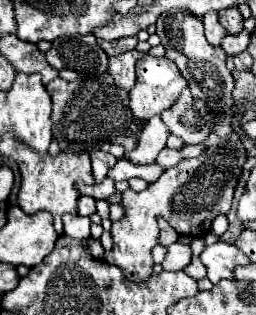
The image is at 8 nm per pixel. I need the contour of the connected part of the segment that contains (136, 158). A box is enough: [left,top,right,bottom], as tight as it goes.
[127,116,169,164]

